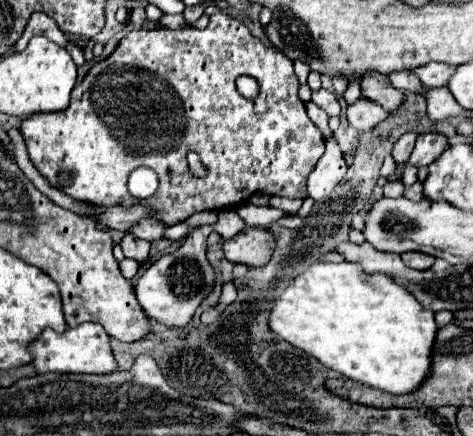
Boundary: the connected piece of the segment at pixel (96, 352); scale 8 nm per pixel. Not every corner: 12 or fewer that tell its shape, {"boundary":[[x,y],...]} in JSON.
{"boundary":[[94,322],[46,328],[30,346],[38,374],[118,370]]}

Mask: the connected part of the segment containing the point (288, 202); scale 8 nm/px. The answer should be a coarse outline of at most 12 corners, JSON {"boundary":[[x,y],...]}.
{"boundary":[[272,196],[274,208],[296,214],[302,206],[300,198]]}

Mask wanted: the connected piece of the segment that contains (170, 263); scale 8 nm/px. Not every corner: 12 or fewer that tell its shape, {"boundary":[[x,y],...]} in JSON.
{"boundary":[[186,236],[142,274],[146,316],[186,326],[212,290],[206,246]]}

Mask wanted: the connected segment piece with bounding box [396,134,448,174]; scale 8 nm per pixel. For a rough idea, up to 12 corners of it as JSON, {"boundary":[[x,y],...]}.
{"boundary":[[420,134],[406,164],[396,166],[402,174],[410,166],[428,166],[448,146],[442,134]]}

